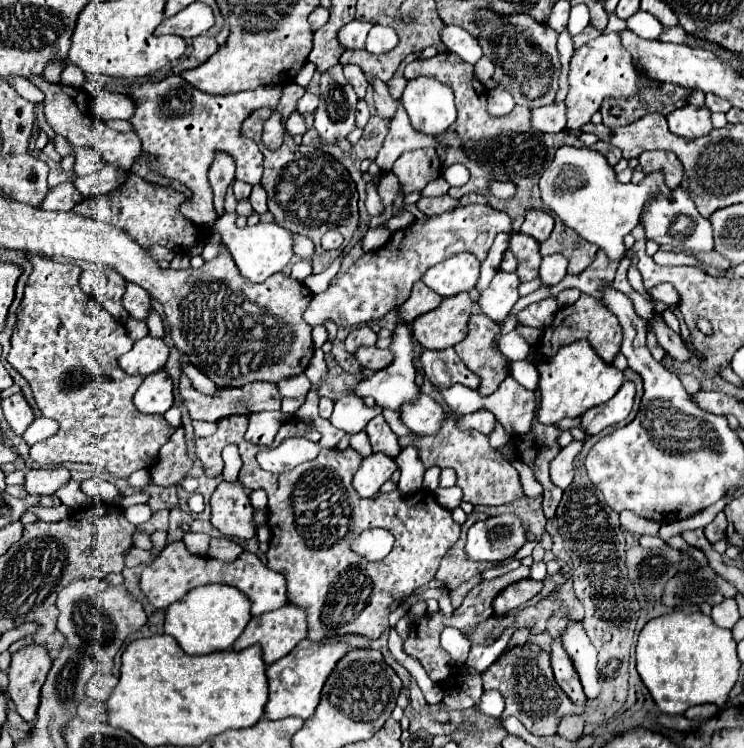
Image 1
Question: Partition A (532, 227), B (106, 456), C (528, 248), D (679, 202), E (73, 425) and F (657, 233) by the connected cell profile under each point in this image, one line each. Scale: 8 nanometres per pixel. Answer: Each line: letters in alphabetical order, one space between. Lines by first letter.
A
B E
C
D F

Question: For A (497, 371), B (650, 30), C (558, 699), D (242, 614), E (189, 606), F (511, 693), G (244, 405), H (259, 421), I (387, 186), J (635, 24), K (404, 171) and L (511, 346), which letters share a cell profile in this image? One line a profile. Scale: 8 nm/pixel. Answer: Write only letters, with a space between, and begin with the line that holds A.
A
B J
C F
D E
G
H
I
K
L

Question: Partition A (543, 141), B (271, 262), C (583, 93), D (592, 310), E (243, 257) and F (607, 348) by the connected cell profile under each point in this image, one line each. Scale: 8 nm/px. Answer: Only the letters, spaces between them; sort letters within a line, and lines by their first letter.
A
B E
C
D F

